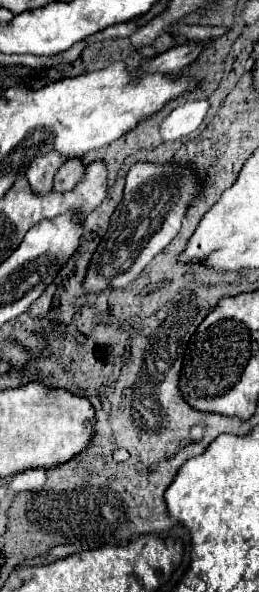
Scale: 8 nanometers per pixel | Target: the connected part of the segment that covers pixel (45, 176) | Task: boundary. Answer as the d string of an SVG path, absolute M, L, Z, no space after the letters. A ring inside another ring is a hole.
M43 154L31 162L31 166L25 172L25 178L29 180L33 194L53 192L53 176L65 160L67 158L63 158L61 154Z

